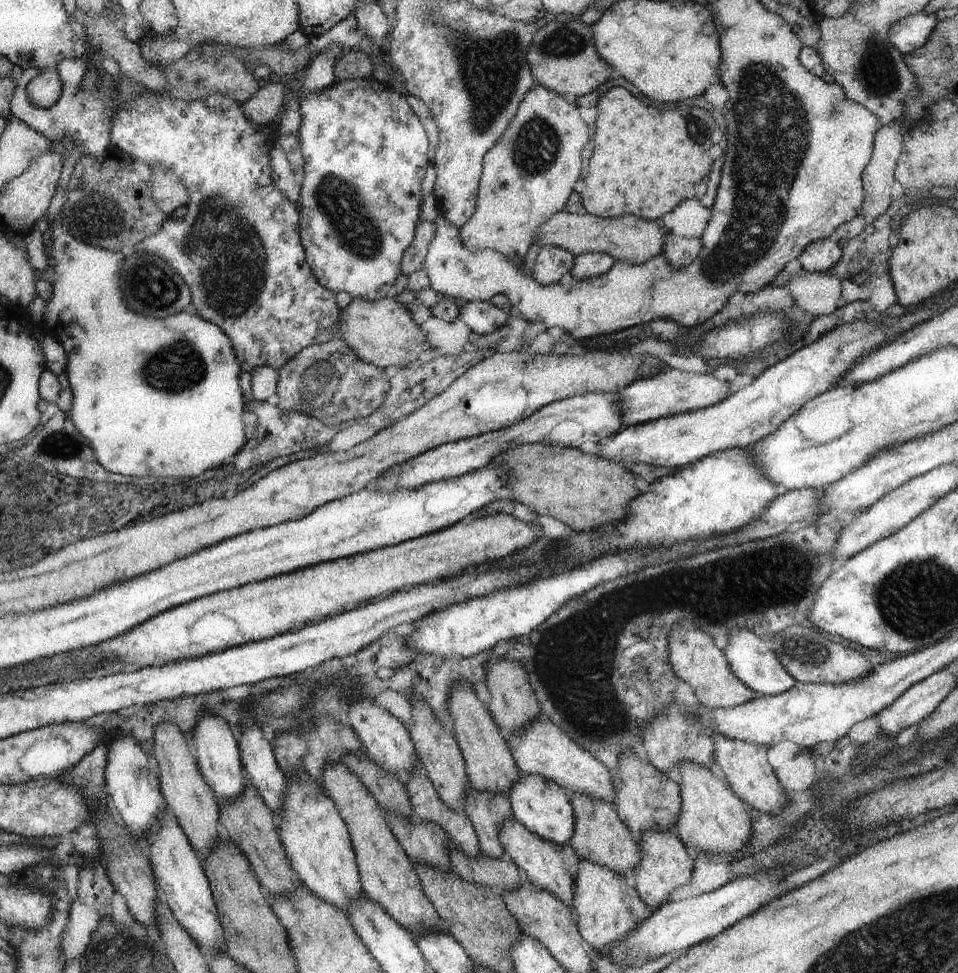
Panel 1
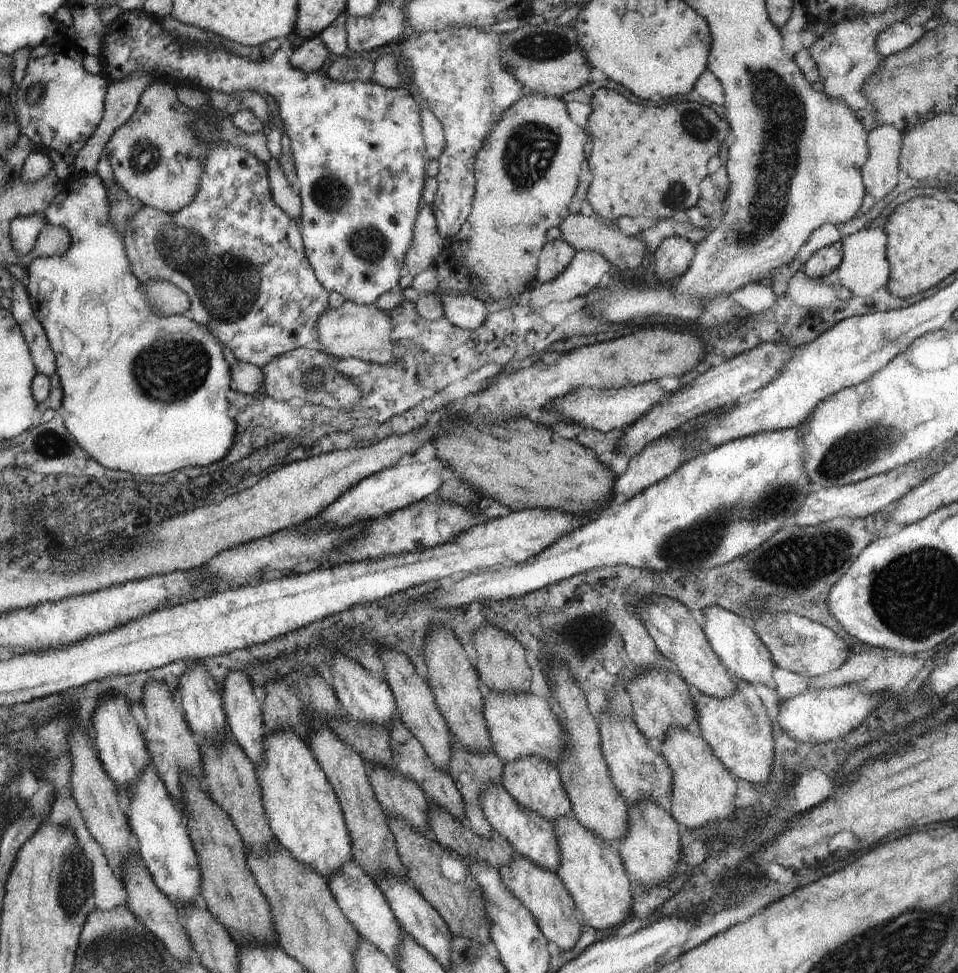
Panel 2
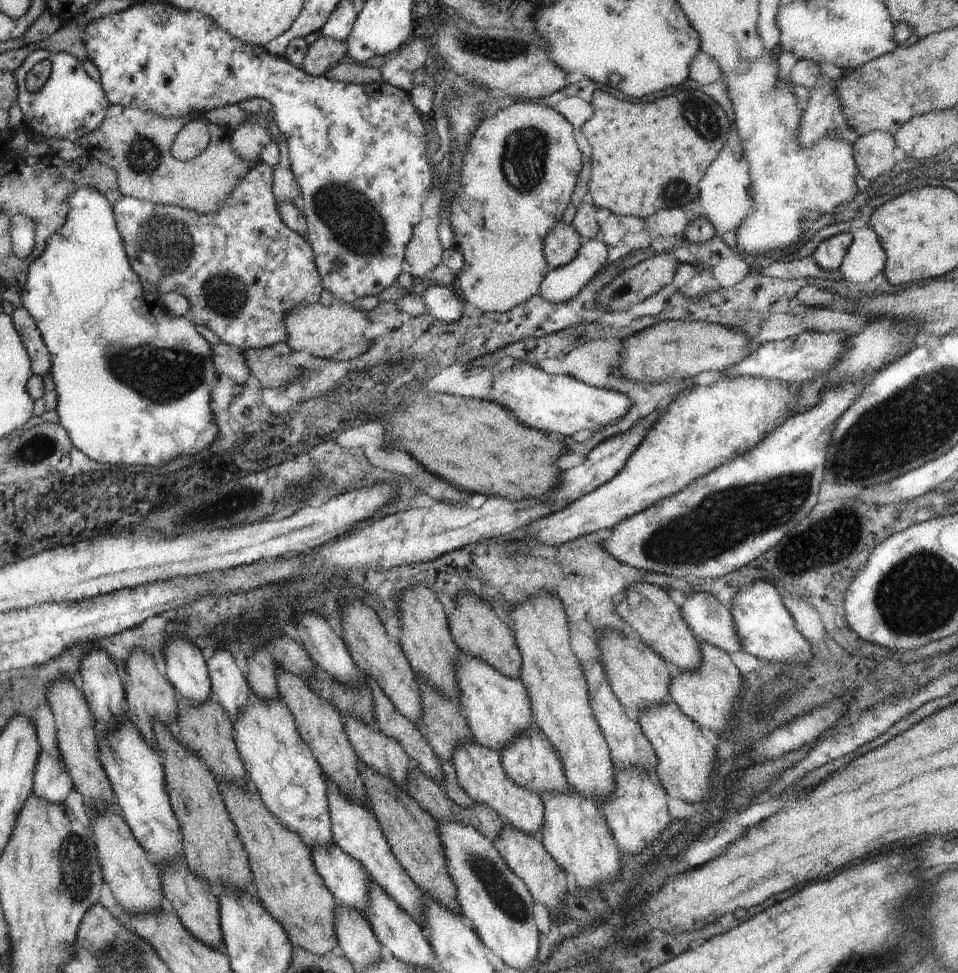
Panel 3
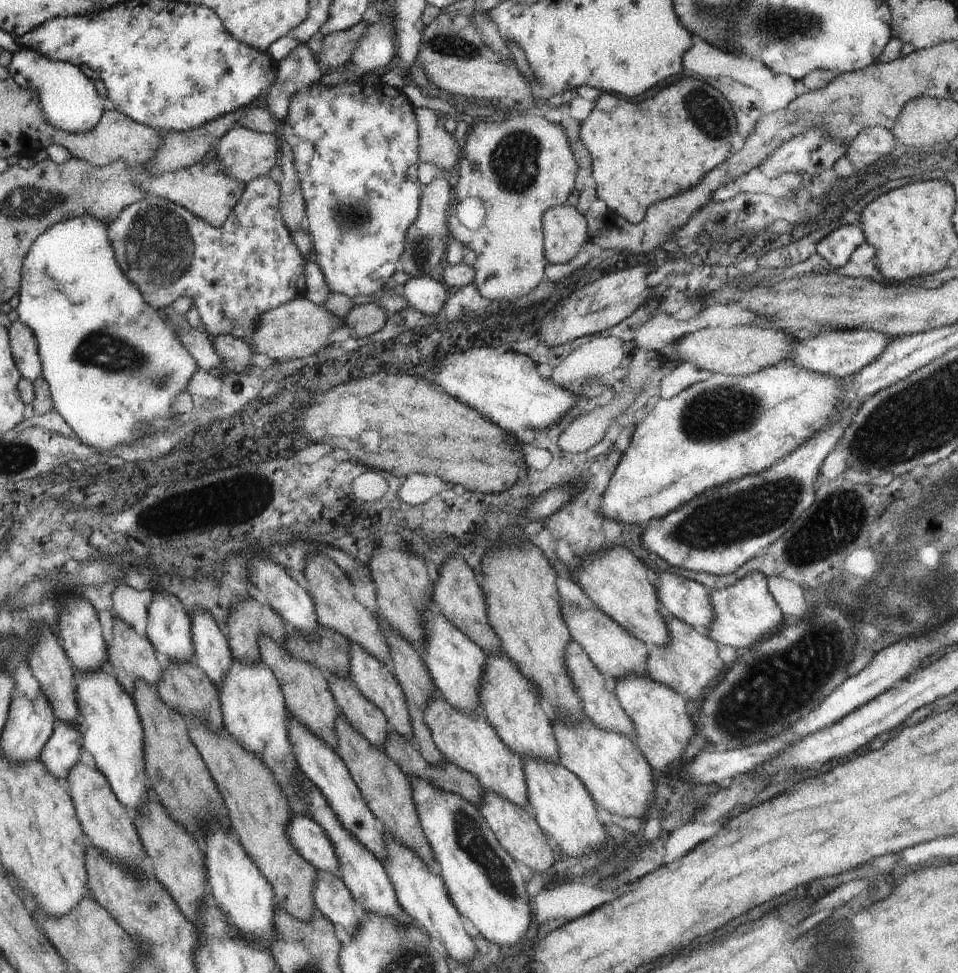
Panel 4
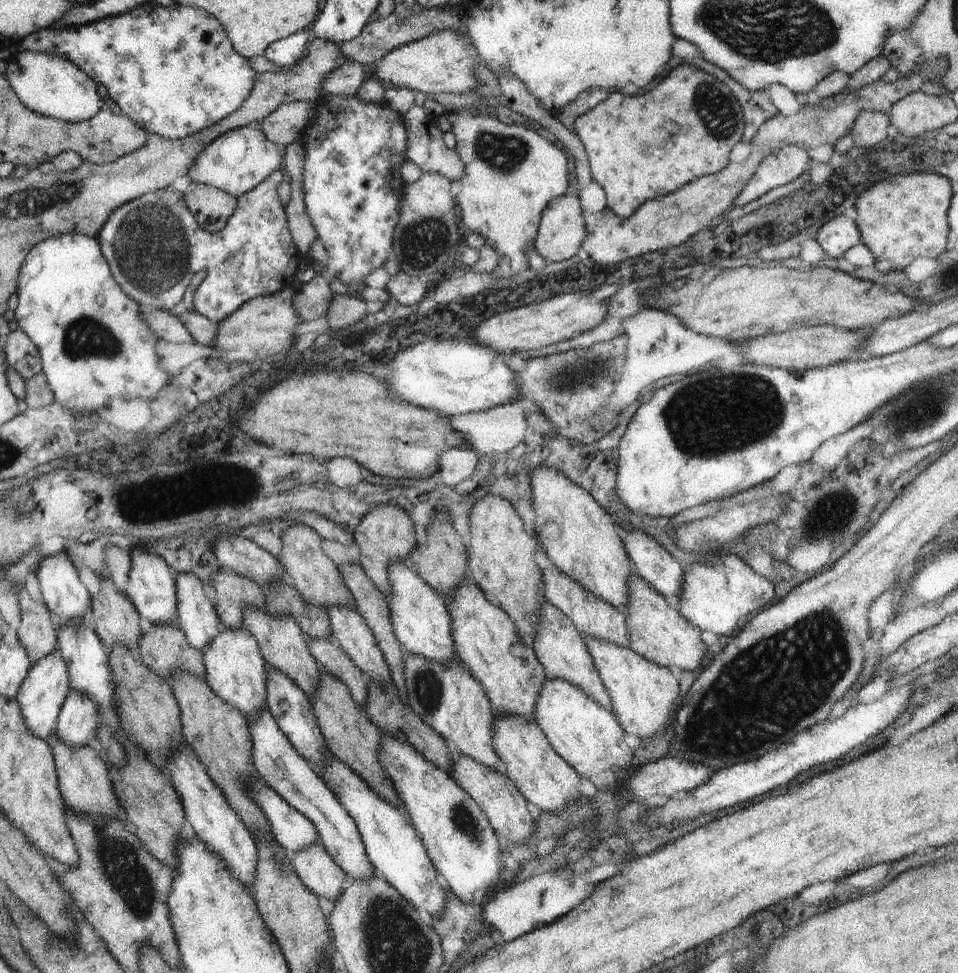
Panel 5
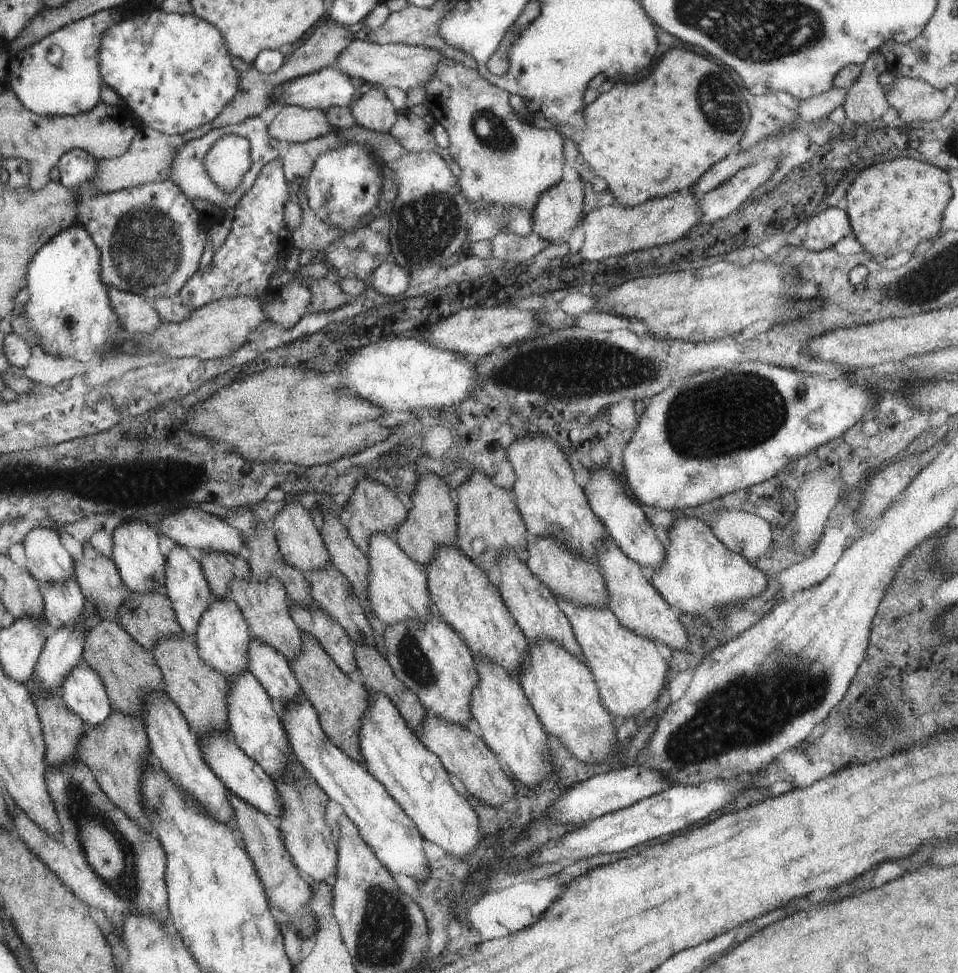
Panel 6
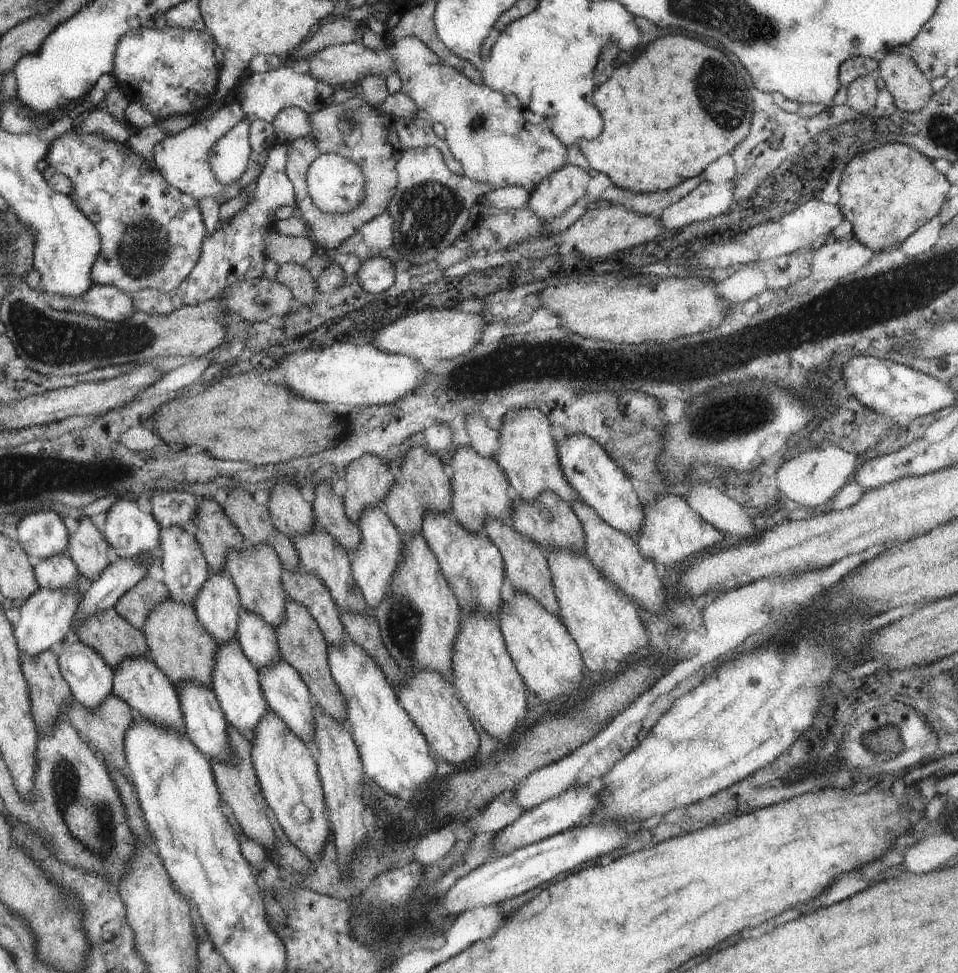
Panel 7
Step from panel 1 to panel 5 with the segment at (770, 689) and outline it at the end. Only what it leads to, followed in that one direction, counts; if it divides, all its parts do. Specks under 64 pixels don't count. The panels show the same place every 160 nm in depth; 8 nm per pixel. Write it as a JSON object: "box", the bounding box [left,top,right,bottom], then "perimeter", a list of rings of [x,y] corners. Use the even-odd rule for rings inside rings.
{"box":[618,528,685,604],"perimeter":[[[618,528],[629,560],[636,565],[636,573],[666,600],[675,604],[679,600],[685,575],[682,565],[641,528]]]}

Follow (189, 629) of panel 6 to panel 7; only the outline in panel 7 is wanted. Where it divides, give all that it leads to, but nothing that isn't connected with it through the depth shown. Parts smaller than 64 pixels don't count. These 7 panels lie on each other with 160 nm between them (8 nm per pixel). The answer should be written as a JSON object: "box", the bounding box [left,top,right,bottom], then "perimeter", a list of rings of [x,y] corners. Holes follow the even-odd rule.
{"box":[160,525,210,604],"perimeter":[[[174,525],[160,529],[160,562],[164,570],[164,580],[170,598],[175,601],[193,604],[199,588],[202,588],[206,577],[210,574],[207,560],[204,558],[200,543],[195,539],[192,530]]]}

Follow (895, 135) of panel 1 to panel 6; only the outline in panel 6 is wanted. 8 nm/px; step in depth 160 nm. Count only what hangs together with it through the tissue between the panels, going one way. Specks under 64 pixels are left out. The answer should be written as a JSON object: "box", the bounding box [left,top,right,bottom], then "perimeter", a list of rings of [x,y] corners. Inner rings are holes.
{"box":[843,52,891,125],"perimeter":[[[873,52],[861,65],[861,75],[847,89],[843,108],[848,121],[863,125],[882,119],[891,107],[886,100],[878,76],[887,69],[883,54]]]}

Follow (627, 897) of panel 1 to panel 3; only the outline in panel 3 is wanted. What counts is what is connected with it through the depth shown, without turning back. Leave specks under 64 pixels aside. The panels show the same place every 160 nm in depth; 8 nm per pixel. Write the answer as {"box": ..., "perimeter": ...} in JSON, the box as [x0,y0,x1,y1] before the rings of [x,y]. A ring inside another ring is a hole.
{"box":[539,784,621,890],"perimeter":[[[570,784],[566,792],[541,792],[539,797],[544,807],[544,818],[541,831],[539,832],[542,835],[541,843],[544,845],[544,848],[565,872],[570,872],[574,876],[577,886],[592,890],[593,886],[596,886],[598,882],[602,882],[601,889],[604,890],[608,881],[614,880],[619,876],[619,870],[621,870],[621,850],[616,846],[615,838],[609,831],[607,822],[599,806],[592,799],[587,799],[579,792],[576,792],[570,787]]]}

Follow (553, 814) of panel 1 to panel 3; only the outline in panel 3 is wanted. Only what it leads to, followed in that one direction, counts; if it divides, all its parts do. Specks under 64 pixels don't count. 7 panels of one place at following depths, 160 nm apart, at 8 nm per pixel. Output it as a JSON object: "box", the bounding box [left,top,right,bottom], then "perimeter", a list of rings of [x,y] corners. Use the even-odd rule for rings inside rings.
{"box":[500,725,569,794],"perimeter":[[[537,725],[526,729],[508,741],[500,752],[504,772],[519,787],[524,787],[540,794],[541,792],[566,792],[569,787],[563,762],[554,745]]]}

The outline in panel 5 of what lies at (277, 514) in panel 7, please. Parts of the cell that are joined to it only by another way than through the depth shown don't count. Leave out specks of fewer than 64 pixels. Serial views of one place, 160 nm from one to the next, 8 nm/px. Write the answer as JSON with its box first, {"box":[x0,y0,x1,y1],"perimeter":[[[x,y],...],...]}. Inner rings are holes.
{"box":[277,523,356,609],"perimeter":[[[296,523],[282,532],[282,552],[277,558],[289,583],[309,602],[319,607],[346,605],[356,609],[351,592],[345,585],[338,567],[322,550],[321,536],[310,525]]]}

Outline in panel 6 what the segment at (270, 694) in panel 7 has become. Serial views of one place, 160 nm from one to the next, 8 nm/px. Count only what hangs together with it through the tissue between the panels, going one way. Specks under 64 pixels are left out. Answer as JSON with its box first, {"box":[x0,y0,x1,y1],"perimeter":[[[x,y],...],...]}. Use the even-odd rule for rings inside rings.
{"box":[278,693,431,883],"perimeter":[[[300,693],[297,699],[285,704],[285,707],[278,706],[279,718],[285,728],[290,747],[295,757],[302,763],[302,766],[311,774],[315,783],[326,793],[330,800],[335,800],[344,809],[344,814],[354,823],[362,840],[374,851],[378,860],[390,871],[392,877],[395,874],[406,874],[411,876],[417,883],[425,883],[431,875],[427,865],[427,856],[424,854],[422,845],[426,841],[420,834],[418,827],[411,818],[400,808],[400,805],[390,796],[385,786],[378,782],[358,761],[350,758],[344,751],[341,751],[326,736],[318,713],[314,710],[309,699],[304,693]]]}

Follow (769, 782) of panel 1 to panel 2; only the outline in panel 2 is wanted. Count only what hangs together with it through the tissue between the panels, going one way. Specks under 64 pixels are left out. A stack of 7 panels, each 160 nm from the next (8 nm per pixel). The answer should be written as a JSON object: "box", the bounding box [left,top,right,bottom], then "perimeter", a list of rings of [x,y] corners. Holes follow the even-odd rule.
{"box":[691,676,773,784],"perimeter":[[[733,676],[735,691],[722,699],[708,696],[706,693],[696,692],[691,695],[694,703],[695,723],[698,725],[700,736],[707,742],[718,760],[732,772],[737,779],[746,780],[751,784],[765,784],[773,767],[773,728],[770,717],[756,693],[754,685]]]}

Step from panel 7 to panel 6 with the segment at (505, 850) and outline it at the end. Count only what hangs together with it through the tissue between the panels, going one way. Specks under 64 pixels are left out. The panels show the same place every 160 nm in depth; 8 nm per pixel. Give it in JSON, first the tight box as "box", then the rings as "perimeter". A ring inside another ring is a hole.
{"box":[549,764,674,824],"perimeter":[[[639,764],[621,767],[607,773],[594,775],[567,788],[549,808],[549,814],[552,811],[558,812],[556,818],[551,818],[558,824],[584,824],[584,822],[590,822],[599,816],[629,807],[632,803],[641,801],[653,794],[658,794],[670,788],[672,784],[674,783],[668,781],[663,774],[660,775],[658,771]]]}

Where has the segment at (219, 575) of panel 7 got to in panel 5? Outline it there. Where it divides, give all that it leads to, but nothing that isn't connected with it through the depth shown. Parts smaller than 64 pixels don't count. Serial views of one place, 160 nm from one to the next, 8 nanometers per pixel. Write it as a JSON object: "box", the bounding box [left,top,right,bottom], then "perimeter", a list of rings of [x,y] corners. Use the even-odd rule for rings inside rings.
{"box":[201,627,267,722],"perimeter":[[[243,627],[222,630],[207,644],[201,654],[205,666],[205,680],[210,688],[231,707],[237,708],[247,722],[258,711],[267,708],[266,662],[260,652],[257,640]]]}

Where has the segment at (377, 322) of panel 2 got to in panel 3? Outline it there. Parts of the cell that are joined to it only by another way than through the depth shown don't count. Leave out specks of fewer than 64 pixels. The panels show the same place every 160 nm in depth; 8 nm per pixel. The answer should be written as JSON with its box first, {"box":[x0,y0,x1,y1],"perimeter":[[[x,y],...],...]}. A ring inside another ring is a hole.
{"box":[283,302,371,360],"perimeter":[[[338,302],[330,306],[322,303],[298,305],[285,315],[283,323],[287,332],[284,343],[293,352],[308,352],[310,356],[325,360],[350,360],[365,353],[370,340],[364,337],[364,329],[371,324],[365,313],[355,309],[351,303]]]}

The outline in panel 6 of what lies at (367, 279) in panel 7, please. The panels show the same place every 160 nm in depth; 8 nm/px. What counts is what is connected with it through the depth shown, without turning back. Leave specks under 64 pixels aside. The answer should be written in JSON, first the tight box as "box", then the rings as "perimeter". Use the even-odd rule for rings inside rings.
{"box":[368,262,409,297],"perimeter":[[[380,262],[368,285],[383,296],[399,297],[409,287],[409,274],[395,262]]]}

